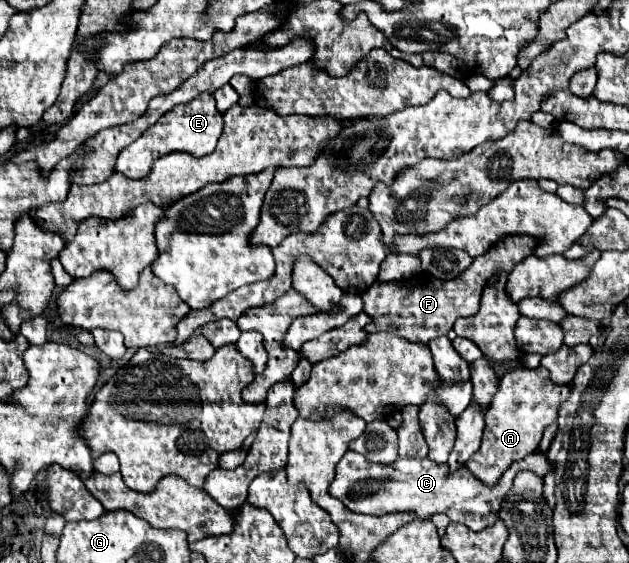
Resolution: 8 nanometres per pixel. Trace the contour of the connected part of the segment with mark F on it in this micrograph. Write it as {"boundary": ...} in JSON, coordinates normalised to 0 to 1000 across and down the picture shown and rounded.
{"boundary":[[[803,419],[787,430],[768,455],[758,455],[739,487],[720,497],[695,497],[688,490],[663,490],[634,501],[596,501],[574,522],[580,554],[593,565],[583,579],[587,590],[615,586],[650,607],[672,607],[682,611],[688,600],[711,593],[720,583],[720,572],[733,561],[758,558],[765,544],[765,522],[774,501],[790,483],[809,483],[822,465],[838,458],[854,440],[854,423],[847,419]]]}

